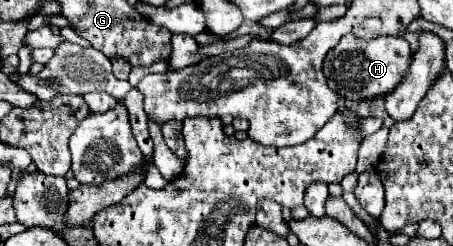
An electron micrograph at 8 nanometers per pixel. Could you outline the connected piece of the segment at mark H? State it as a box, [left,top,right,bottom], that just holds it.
[323,36,413,102]

